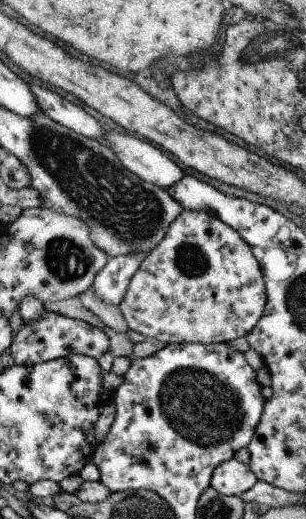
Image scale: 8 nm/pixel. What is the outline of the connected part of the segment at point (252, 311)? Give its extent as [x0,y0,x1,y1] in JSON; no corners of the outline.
[118,210,267,345]

